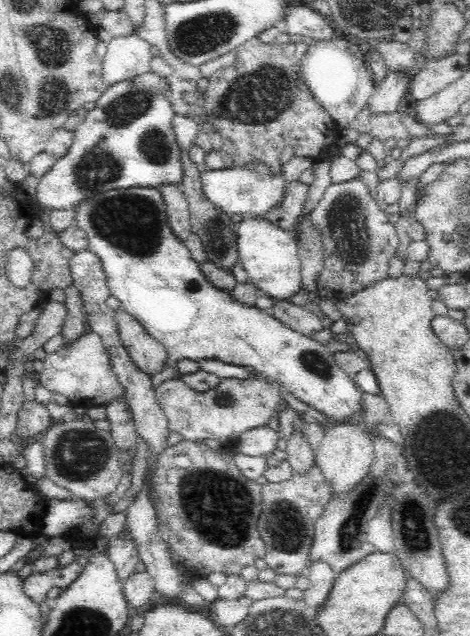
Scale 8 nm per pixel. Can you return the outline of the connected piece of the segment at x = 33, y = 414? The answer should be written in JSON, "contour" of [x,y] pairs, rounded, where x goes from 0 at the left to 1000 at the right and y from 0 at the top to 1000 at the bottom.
{"contour":[[[53,631],[40,646],[34,678],[47,690],[87,686],[104,673],[109,654],[102,645],[77,631]]]}

